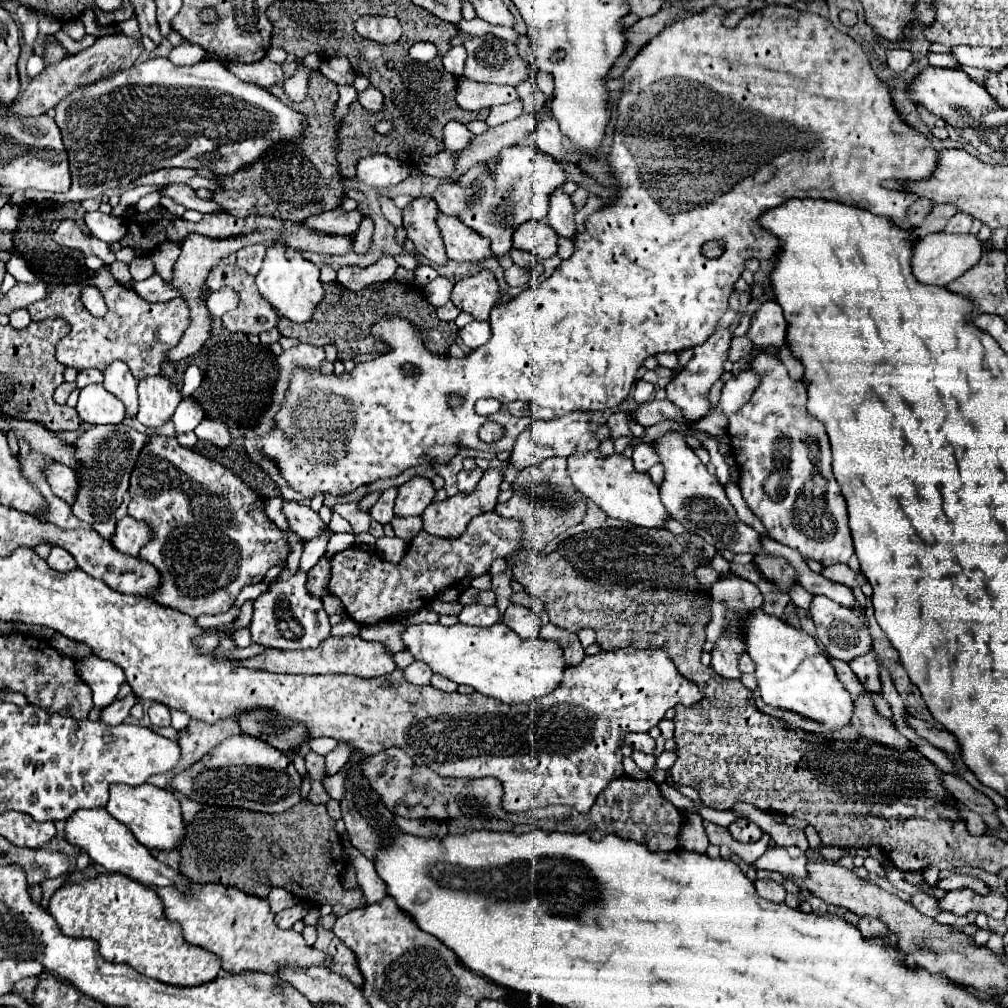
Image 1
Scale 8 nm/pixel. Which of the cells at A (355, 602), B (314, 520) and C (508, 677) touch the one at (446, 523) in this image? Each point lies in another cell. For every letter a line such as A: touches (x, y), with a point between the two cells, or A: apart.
A: touches (462, 533)
B: apart
C: apart

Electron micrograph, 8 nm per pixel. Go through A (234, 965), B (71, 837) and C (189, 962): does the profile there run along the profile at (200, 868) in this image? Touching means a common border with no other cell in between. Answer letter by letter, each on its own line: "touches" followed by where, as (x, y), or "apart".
A: touches (230, 886)
B: touches (185, 876)
C: apart

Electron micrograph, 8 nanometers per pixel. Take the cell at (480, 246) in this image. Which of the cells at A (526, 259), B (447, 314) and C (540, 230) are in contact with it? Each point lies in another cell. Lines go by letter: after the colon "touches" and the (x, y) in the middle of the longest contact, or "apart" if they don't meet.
A: apart
B: apart
C: apart

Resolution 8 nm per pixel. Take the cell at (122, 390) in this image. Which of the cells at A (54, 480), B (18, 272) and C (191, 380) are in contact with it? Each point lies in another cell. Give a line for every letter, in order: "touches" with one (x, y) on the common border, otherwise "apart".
A: apart
B: apart
C: apart

